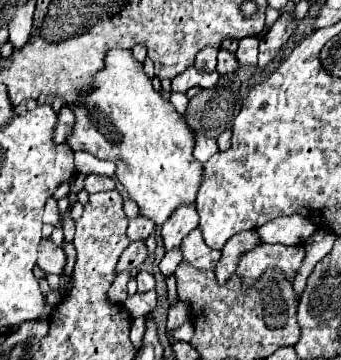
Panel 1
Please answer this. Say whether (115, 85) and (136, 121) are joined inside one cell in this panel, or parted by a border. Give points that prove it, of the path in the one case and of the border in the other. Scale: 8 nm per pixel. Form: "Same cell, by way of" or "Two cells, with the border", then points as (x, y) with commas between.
Same cell, by way of (129, 103)

